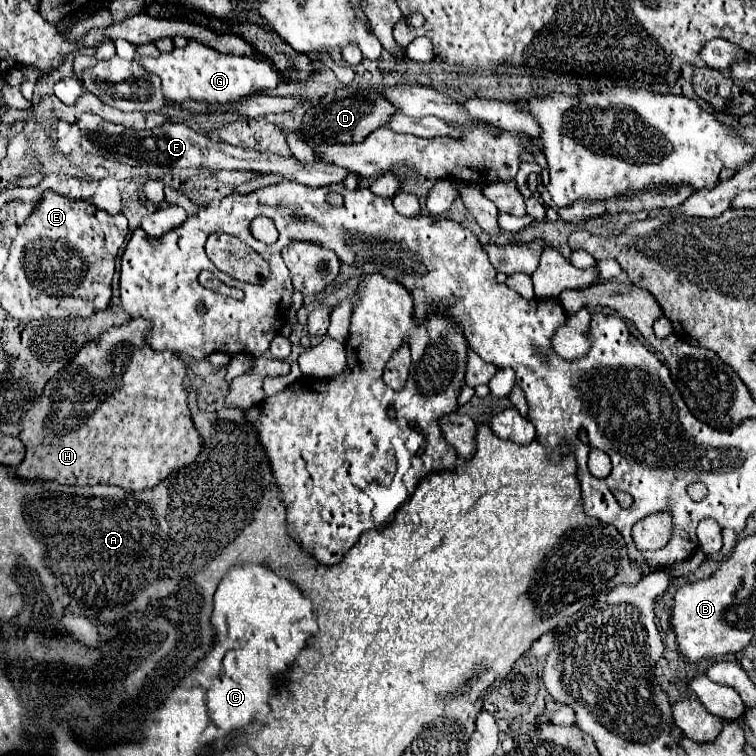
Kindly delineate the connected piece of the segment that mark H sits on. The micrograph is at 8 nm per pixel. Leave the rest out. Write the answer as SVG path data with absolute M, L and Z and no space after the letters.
M141 317L131 319L129 325L113 327L109 331L101 333L101 337L97 341L87 343L77 353L77 357L69 363L67 371L61 369L55 377L51 377L51 381L45 385L43 393L33 401L33 405L21 417L19 439L25 445L25 459L17 467L17 475L21 479L45 479L45 481L57 481L61 485L115 485L115 487L129 489L129 491L145 491L145 489L157 485L159 481L163 481L173 469L185 467L187 463L191 463L199 455L201 437L199 437L199 433L197 433L197 429L193 425L193 419L191 419L191 409L189 409L189 403L187 403L187 391L181 385L181 381L185 377L185 365L171 351L163 351L163 353L153 351L143 339L147 329L149 329L149 321L145 321Z

